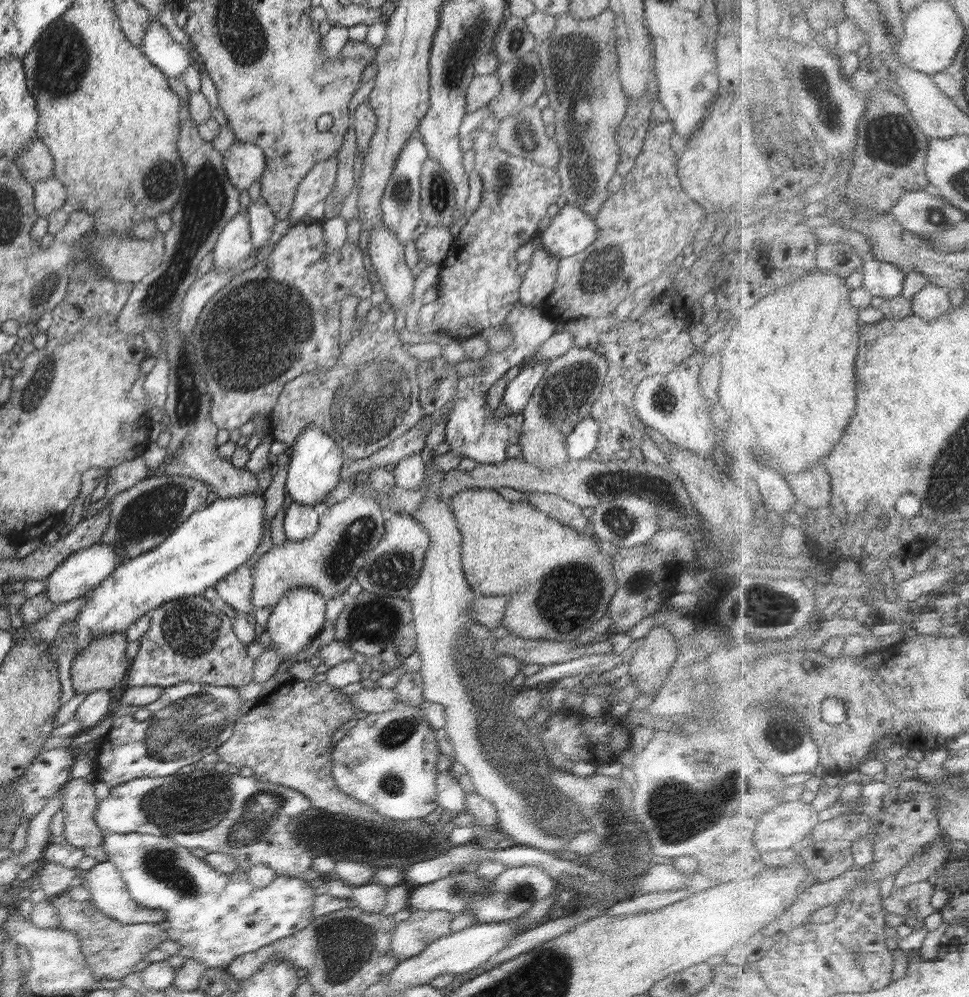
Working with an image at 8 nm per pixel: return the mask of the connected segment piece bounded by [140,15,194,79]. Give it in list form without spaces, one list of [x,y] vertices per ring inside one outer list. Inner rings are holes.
[[[151,15],[151,18],[142,37],[142,46],[140,46],[140,50],[144,52],[143,56],[146,56],[149,62],[162,71],[167,79],[182,78],[182,72],[194,64],[192,58],[188,56],[190,54],[172,38],[168,29],[158,21],[156,15]]]

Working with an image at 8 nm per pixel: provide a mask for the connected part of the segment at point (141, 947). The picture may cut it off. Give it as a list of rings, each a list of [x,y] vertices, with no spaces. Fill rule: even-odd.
[[[67,892],[50,899],[52,905],[59,908],[60,929],[76,933],[82,944],[82,954],[92,975],[98,979],[122,979],[135,971],[136,964],[158,944],[169,940],[168,930],[162,930],[156,924],[122,924],[108,918],[90,901],[74,902]]]

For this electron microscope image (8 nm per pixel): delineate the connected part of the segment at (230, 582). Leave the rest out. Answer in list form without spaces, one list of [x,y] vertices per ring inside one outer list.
[[[244,564],[219,580],[215,589],[218,592],[219,603],[232,606],[238,614],[247,614],[255,612],[251,597],[252,587],[252,570],[248,564]]]

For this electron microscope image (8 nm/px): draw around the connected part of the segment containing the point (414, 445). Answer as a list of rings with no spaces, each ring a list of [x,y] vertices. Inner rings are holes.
[[[422,418],[414,428],[410,428],[406,434],[393,440],[384,448],[374,451],[372,455],[354,460],[347,458],[344,466],[340,469],[340,478],[344,481],[350,481],[351,476],[358,472],[368,472],[368,470],[384,467],[389,464],[395,464],[398,461],[422,451],[424,448],[426,434],[424,434],[424,421]]]

